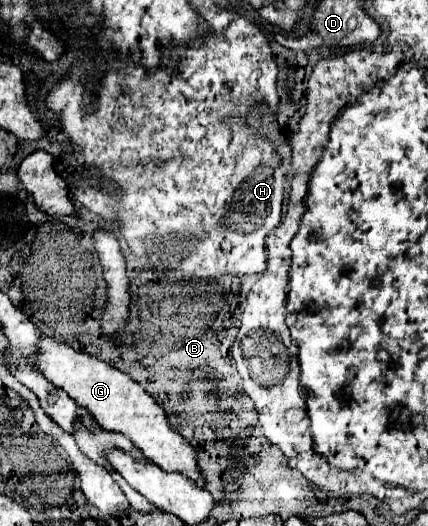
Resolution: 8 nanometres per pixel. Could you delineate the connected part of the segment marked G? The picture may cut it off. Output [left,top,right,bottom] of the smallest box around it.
[37,336,205,486]

